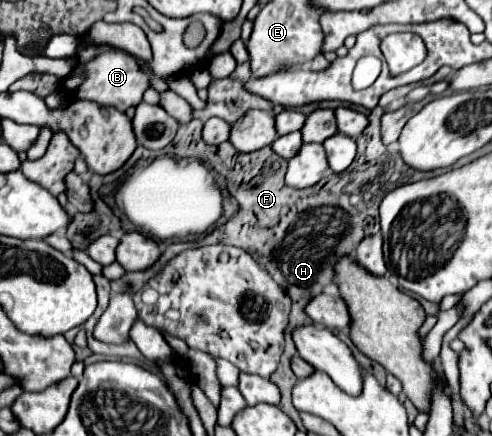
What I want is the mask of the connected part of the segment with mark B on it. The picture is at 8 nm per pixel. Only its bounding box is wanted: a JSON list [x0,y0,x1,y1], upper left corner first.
[75,50,149,110]

